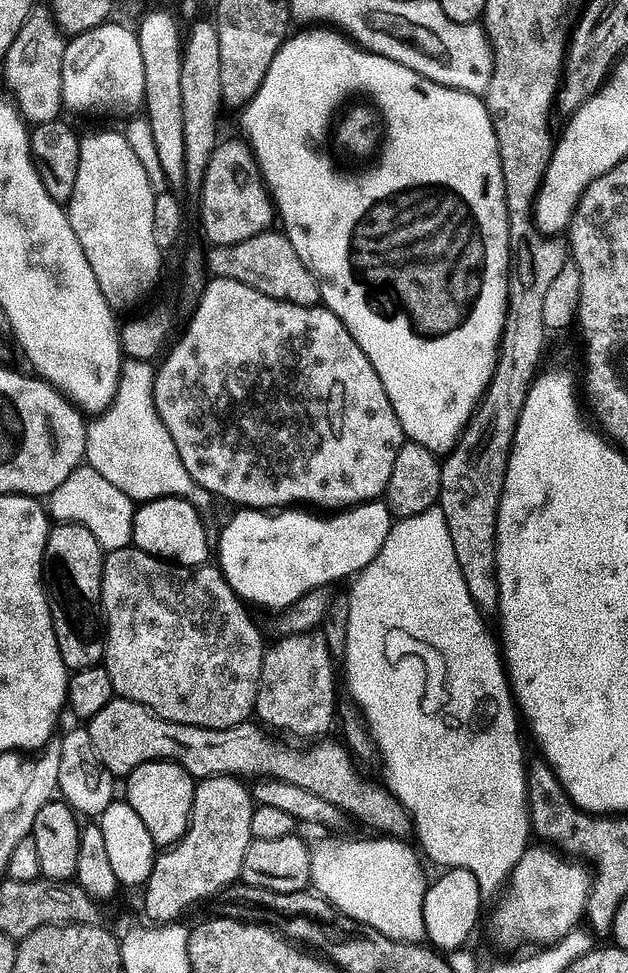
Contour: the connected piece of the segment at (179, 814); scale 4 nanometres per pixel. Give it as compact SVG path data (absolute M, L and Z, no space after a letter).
M161 762L138 766L138 770L127 777L126 784L126 802L132 807L134 814L142 818L146 830L150 830L150 838L156 843L157 849L168 850L180 843L187 834L195 802L198 784L192 779L192 775L182 766Z

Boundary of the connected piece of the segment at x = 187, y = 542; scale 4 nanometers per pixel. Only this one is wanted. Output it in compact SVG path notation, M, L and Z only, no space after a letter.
M184 498L150 500L136 510L132 544L148 556L165 562L175 562L182 568L198 568L209 563L208 532L198 509Z

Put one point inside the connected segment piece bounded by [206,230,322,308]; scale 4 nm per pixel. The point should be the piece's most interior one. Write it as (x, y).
(268, 263)

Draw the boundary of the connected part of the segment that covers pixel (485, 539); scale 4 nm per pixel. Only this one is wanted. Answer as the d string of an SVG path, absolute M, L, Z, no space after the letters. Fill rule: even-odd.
M548 239L544 244L520 244L520 268L513 264L510 268L508 321L504 327L504 340L500 344L500 361L496 363L496 373L490 382L488 393L480 402L480 407L460 436L460 441L447 453L442 464L442 490L438 506L444 511L446 526L454 542L454 554L458 554L458 566L462 570L462 578L466 578L470 596L474 598L481 613L488 618L495 617L500 610L500 587L496 577L496 531L504 493L504 479L508 473L508 460L512 456L512 443L516 437L520 415L526 406L528 392L541 371L538 361L512 360L512 352L516 356L536 358L545 355L545 351L540 348L540 300L549 301L550 298L545 296L544 288L524 288L524 284L532 284L532 272L536 272L536 252L540 252L540 248L548 248L551 242L552 240ZM528 292L540 292L540 296L532 296L532 300L528 300Z

